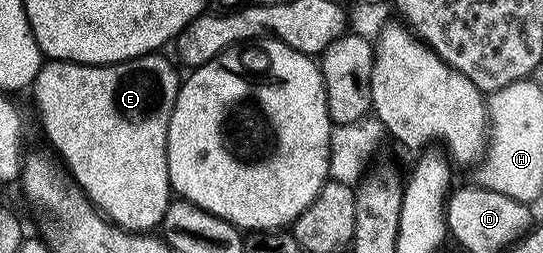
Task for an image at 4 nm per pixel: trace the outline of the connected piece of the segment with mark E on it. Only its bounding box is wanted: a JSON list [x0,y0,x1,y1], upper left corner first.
[32,53,180,233]

